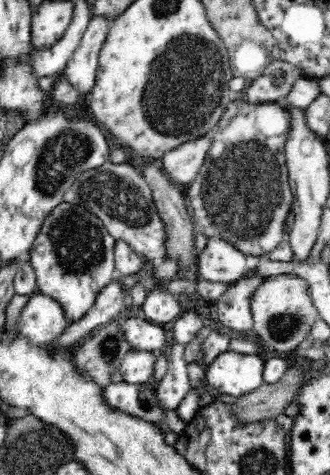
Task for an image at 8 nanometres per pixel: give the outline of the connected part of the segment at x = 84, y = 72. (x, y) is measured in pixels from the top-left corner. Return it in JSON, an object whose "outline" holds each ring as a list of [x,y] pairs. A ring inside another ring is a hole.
{"outline":[[[108,16],[90,18],[79,48],[75,50],[67,69],[60,76],[60,79],[75,85],[83,96],[87,96],[95,85],[99,53],[109,34],[111,24],[112,20]]]}

